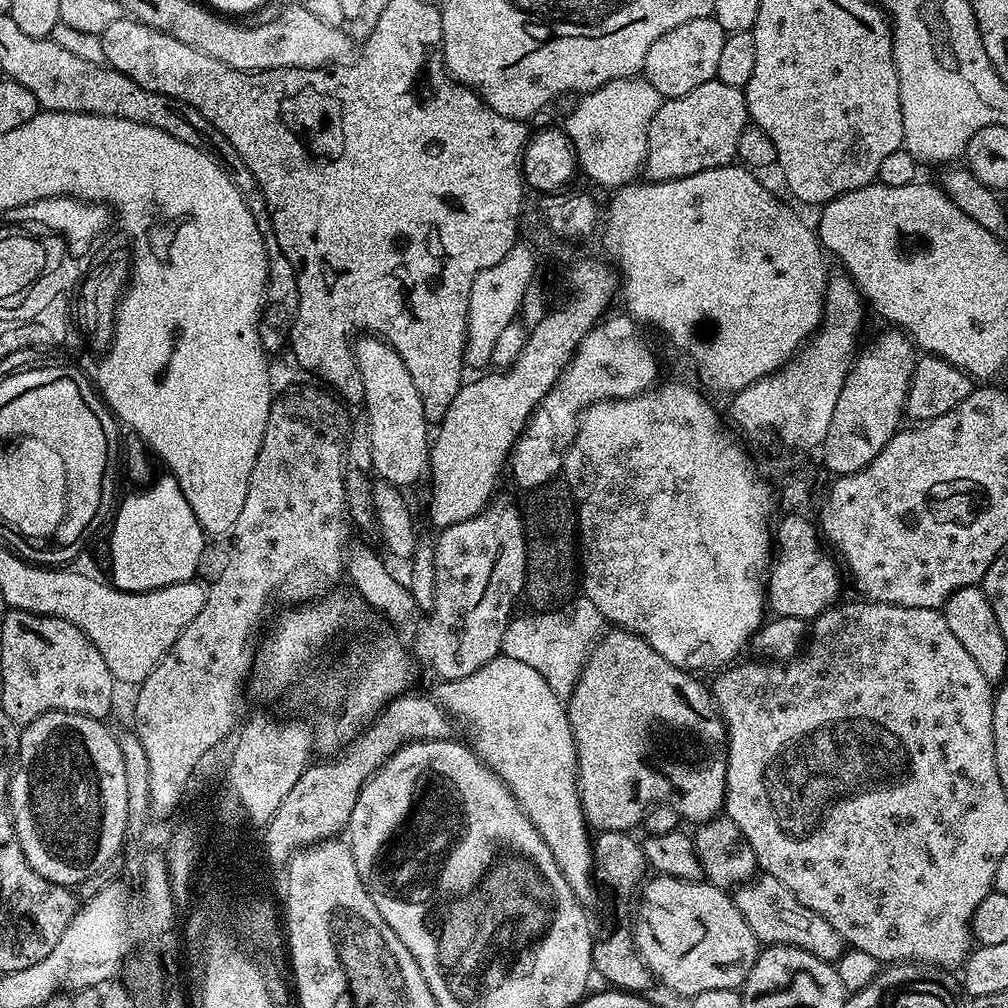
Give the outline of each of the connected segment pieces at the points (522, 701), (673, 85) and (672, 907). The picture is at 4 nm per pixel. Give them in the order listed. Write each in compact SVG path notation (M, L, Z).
M503 654L494 657L490 662L486 662L486 666L474 670L474 674L470 674L466 678L458 678L457 680L445 680L439 686L441 688L434 693L434 696L440 707L448 713L449 717L459 727L461 724L468 731L466 740L472 751L512 791L512 797L518 801L520 809L530 818L530 822L536 827L538 834L542 834L546 846L550 846L550 854L554 854L554 862L558 862L558 866L562 870L562 874L566 878L566 882L570 886L572 893L582 902L588 902L588 899L592 896L592 884L594 885L594 865L592 863L592 846L594 840L591 835L588 837L590 825L584 819L584 810L580 801L580 781L576 775L576 740L572 736L572 727L568 721L568 709L565 701L561 697L556 696L554 690L550 690L550 686L546 686L546 678L542 678L542 674L538 674L538 670L532 669L531 666L526 666L526 662L518 662L518 658L510 658Z
M712 16L694 18L690 22L682 22L682 26L674 26L670 34L662 34L662 38L650 46L650 54L646 54L644 63L643 79L648 80L662 98L670 100L690 94L690 90L698 90L698 86L707 80L716 79L725 35L722 26L718 26Z
M656 874L639 889L639 900L632 938L644 965L657 981L661 980L670 991L687 998L694 998L706 990L736 990L743 986L756 961L758 941L750 926L746 926L746 918L738 914L735 899L725 889L700 880L679 880Z

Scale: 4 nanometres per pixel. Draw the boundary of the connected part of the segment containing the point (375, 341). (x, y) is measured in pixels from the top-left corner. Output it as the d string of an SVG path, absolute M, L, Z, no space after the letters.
M361 335L355 341L354 355L364 387L362 408L368 411L366 439L372 447L372 472L380 475L385 484L412 484L423 472L425 475L430 464L430 421L424 413L418 386L414 386L403 358L378 336Z

